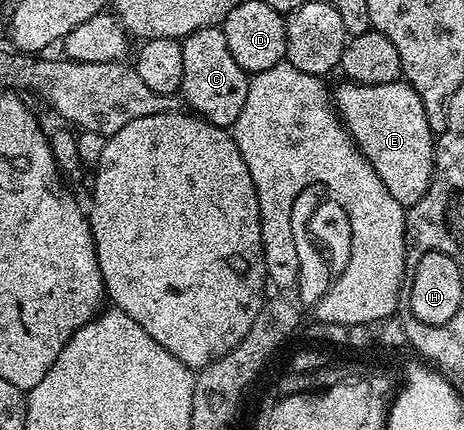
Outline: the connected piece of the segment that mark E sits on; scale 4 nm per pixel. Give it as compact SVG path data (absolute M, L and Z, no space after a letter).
M404 81L384 83L383 85L363 85L362 83L342 82L342 87L335 91L335 110L345 124L349 135L357 143L357 148L365 154L365 160L379 173L379 181L387 185L391 197L399 201L402 207L414 207L423 193L427 193L431 173L433 172L433 145L435 136L431 125L427 125L427 113L419 93Z

